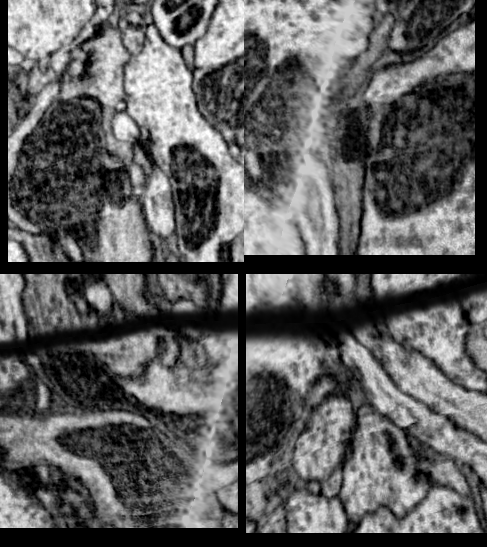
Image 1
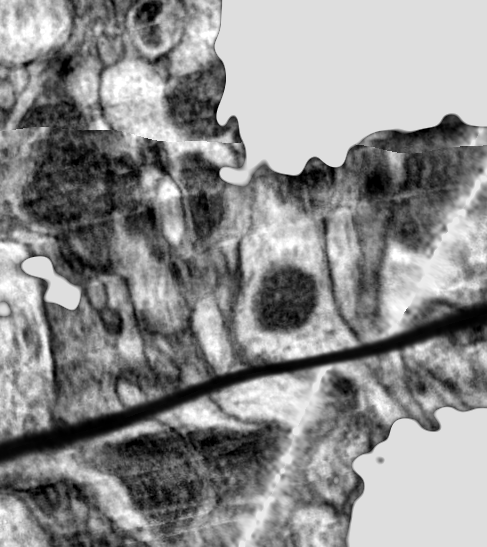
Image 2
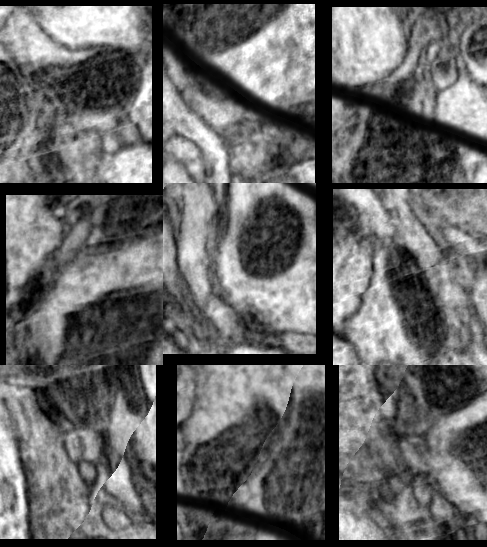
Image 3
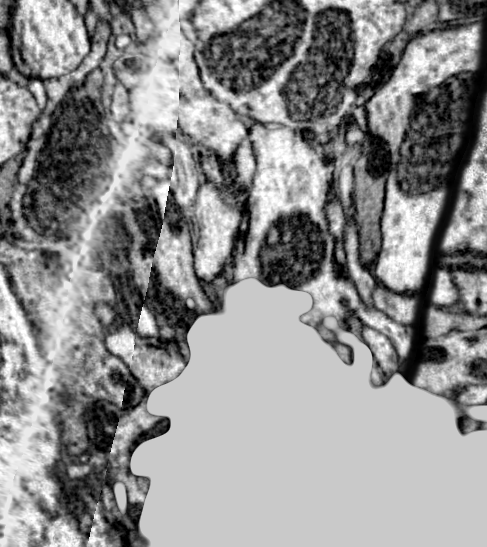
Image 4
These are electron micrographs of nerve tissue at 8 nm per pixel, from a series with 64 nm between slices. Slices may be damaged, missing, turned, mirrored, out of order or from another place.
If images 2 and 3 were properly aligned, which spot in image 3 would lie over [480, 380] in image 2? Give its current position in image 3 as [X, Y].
[484, 200]

